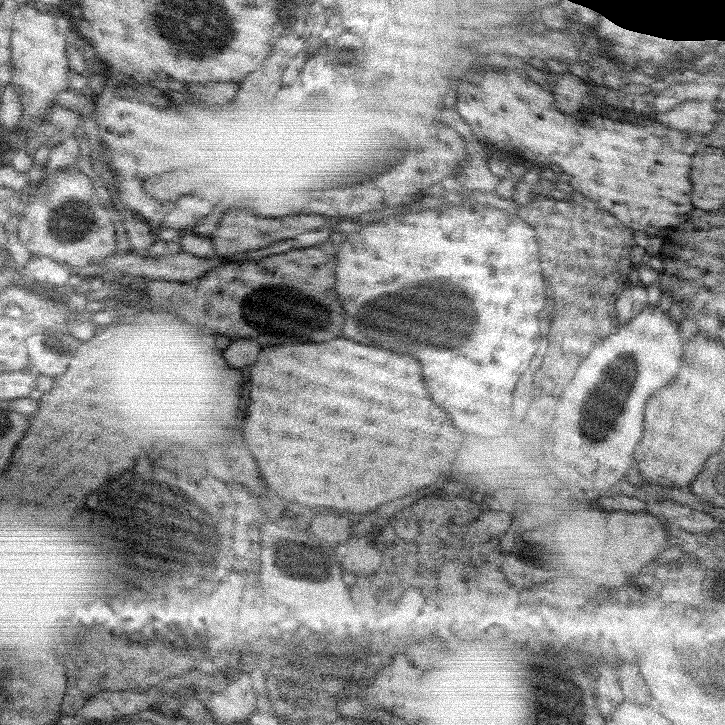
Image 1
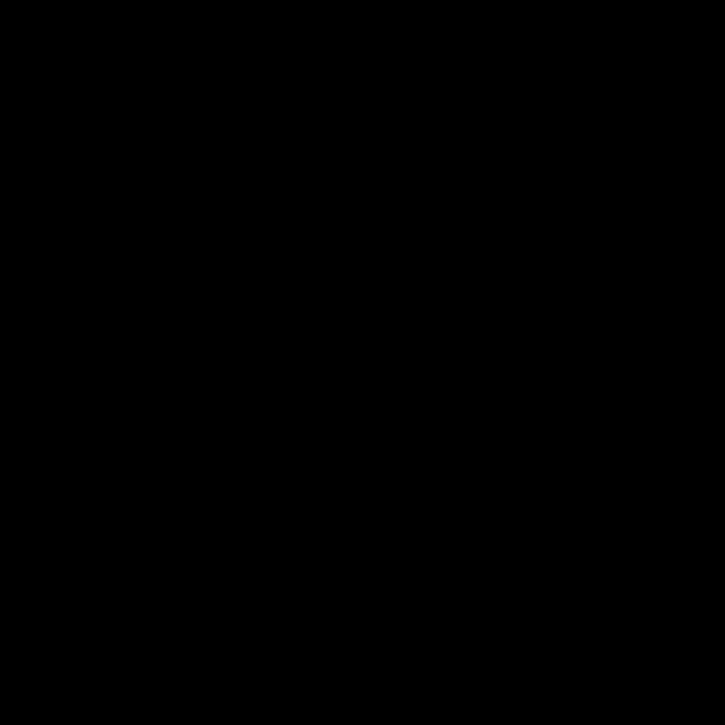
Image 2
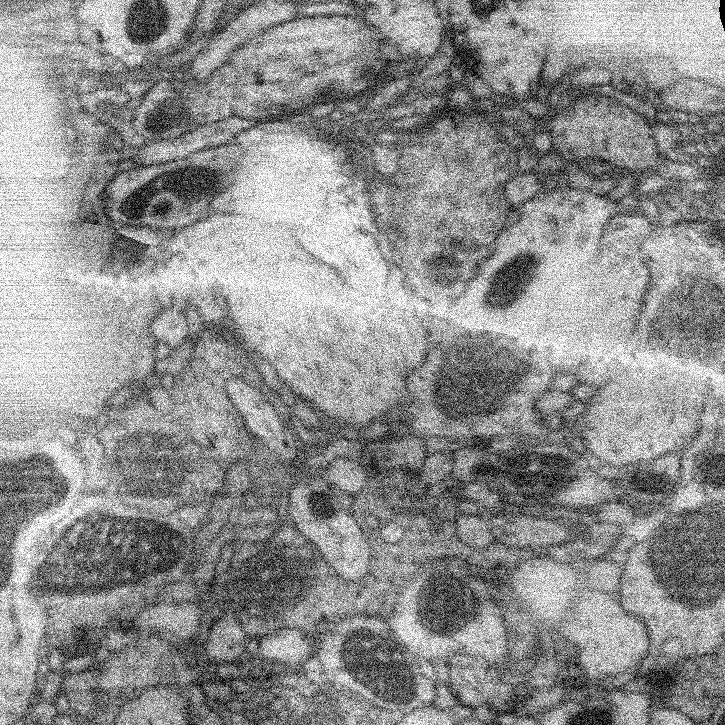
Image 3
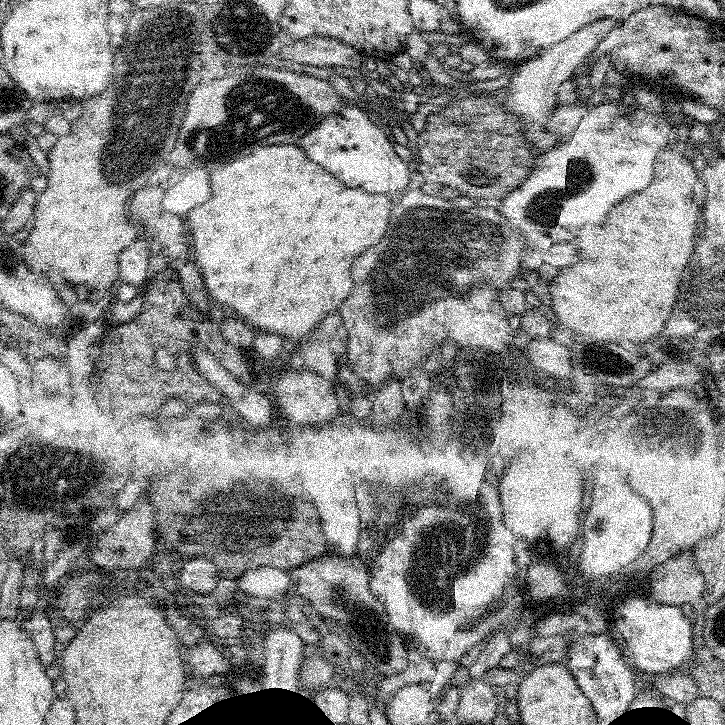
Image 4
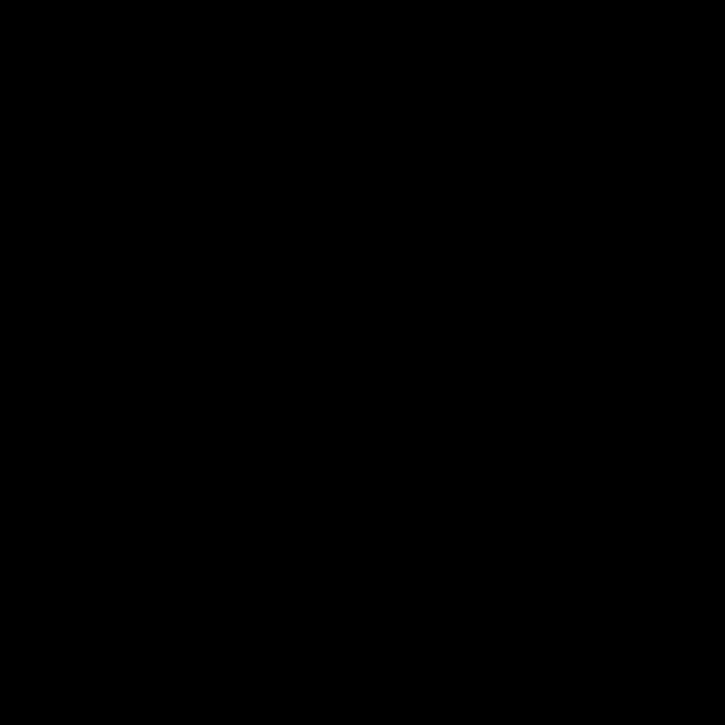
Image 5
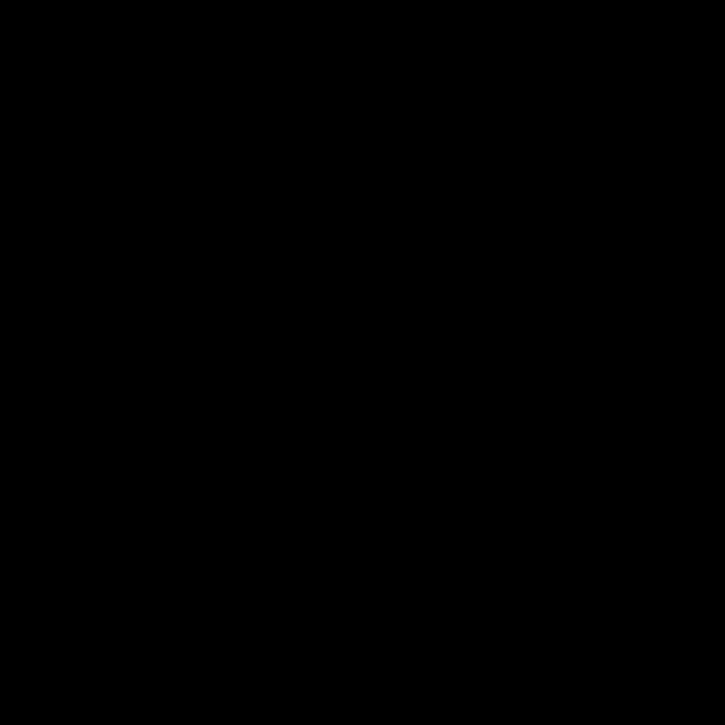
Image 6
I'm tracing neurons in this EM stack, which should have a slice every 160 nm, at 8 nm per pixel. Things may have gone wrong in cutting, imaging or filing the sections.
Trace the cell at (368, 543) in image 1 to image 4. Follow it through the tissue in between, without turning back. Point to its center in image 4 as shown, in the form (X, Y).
(303, 397)

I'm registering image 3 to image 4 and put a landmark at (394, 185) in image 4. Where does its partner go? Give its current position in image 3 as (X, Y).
(366, 254)

